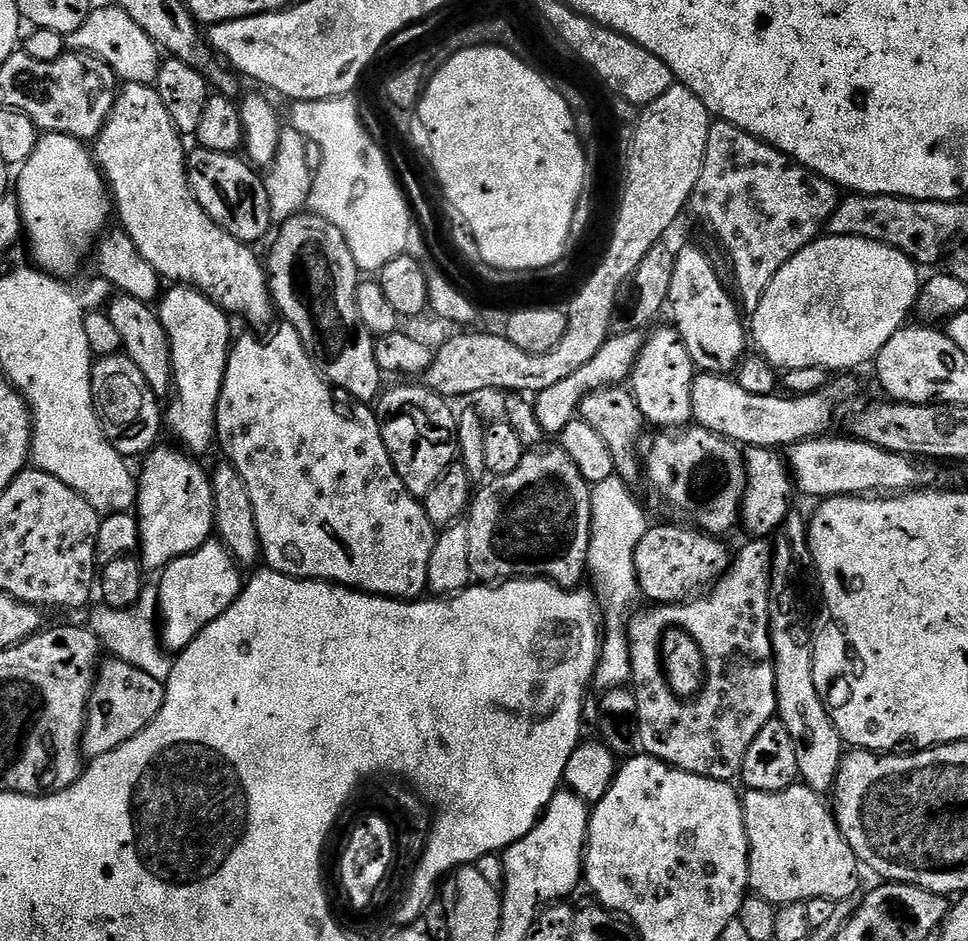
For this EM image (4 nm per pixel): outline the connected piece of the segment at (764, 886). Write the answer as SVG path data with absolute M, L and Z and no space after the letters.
M797 782L791 788L781 792L754 792L748 790L743 793L744 821L746 822L746 834L748 835L748 887L755 895L761 896L762 899L774 906L781 904L804 904L810 900L830 900L835 902L855 896L861 891L860 872L862 873L862 865L856 859L854 850L850 850L846 838L841 834L840 827L836 824L833 809L829 805L827 808L820 800L823 800L821 793L816 792L813 788L809 788L803 782Z

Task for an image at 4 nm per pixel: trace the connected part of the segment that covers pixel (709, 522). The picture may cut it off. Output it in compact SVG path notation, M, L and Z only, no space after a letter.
M689 426L675 434L660 434L652 444L652 449L646 452L646 480L652 483L652 488L677 512L685 516L691 527L717 538L723 537L732 527L742 520L744 507L744 491L748 488L748 475L744 469L744 452L741 445L725 436L714 434L699 426Z

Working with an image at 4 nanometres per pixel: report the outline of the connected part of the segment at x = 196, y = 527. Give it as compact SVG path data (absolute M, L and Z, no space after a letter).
M153 448L143 461L144 469L138 472L134 505L140 521L138 559L148 570L163 570L178 558L199 553L203 549L200 547L214 536L216 515L211 475L206 468L204 472L203 466L196 461L199 459L176 448Z

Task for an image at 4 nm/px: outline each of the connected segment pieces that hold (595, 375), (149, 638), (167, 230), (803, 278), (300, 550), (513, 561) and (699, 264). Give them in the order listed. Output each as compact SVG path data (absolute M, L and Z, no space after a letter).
M640 330L609 335L602 350L598 350L598 354L594 354L594 358L590 358L590 362L586 362L586 366L582 366L582 370L574 370L574 374L570 374L570 378L558 382L558 386L550 386L550 390L535 393L534 403L538 426L542 426L544 433L552 438L559 437L560 432L566 430L568 423L577 419L581 402L591 392L596 392L599 388L627 385L636 360L640 357L640 351L644 349L645 339L645 333Z
M144 590L136 602L128 608L112 608L101 603L89 614L86 620L87 627L100 640L105 649L108 648L113 657L124 660L130 666L150 674L150 678L166 682L172 673L173 657L162 647L158 635L158 605L156 592Z
M125 83L119 89L116 104L112 107L112 113L108 115L108 120L104 124L104 129L100 131L100 135L94 141L94 159L100 166L101 173L110 185L110 196L116 199L116 208L120 211L120 220L123 231L127 232L132 245L140 252L141 258L146 262L150 262L150 266L154 266L154 270L165 281L181 280L181 285L191 286L195 291L203 292L205 296L209 297L213 304L221 305L225 312L235 314L237 312L240 316L249 316L254 323L260 324L268 316L268 311L273 311L274 305L272 295L269 292L269 278L266 275L265 265L258 257L252 253L253 249L249 245L236 240L226 231L225 228L219 228L217 224L212 221L207 214L202 210L202 206L192 196L192 191L188 185L188 169L186 167L186 147L182 141L181 133L177 132L176 124L170 118L170 114L166 110L166 106L162 102L160 93L156 91L155 87L147 84L130 84Z
M821 235L802 250L798 250L798 254L794 254L794 258L790 258L790 262L786 262L786 266L782 266L782 270L778 270L778 274L774 274L770 286L766 286L766 294L762 294L762 302L758 302L758 310L754 310L750 314L751 343L753 340L756 343L755 351L777 370L789 368L802 370L806 366L818 366L819 368L827 368L832 374L844 374L847 373L844 372L847 368L860 368L863 364L871 365L882 350L882 346L886 346L886 342L890 342L890 338L894 338L894 334L899 328L903 328L909 323L908 315L913 315L916 302L920 299L922 275L920 276L919 271L921 272L921 269L911 256L906 255L902 250L892 248L889 244L884 244L880 240L858 238L857 236Z
M287 322L281 325L281 328L269 340L255 340L252 336L244 336L240 341L237 339L231 345L224 385L220 391L216 411L218 448L228 455L225 457L238 470L242 482L246 482L250 502L254 506L254 522L258 522L258 538L263 559L273 572L280 572L284 576L294 576L297 580L326 580L330 584L338 584L374 596L415 602L425 595L428 588L428 567L430 554L434 554L437 529L432 527L423 503L417 497L412 496L410 490L406 490L402 478L398 478L398 470L394 470L394 462L390 462L386 442L382 442L380 421L372 414L368 414L365 420L351 420L336 405L329 381L322 375L319 367L315 368L312 365L315 364L313 357L308 355L302 338L294 330L294 326Z
M559 446L537 447L525 451L522 462L510 474L489 479L484 489L477 491L466 513L470 534L470 566L480 582L503 582L517 578L551 580L560 588L576 590L585 583L588 571L588 551L592 537L592 490L586 478L570 462L570 454Z
M689 246L678 254L666 308L669 313L672 311L671 323L682 338L695 368L710 376L735 373L746 355L746 324L740 321L742 312L733 293L724 289L711 260L702 249Z

